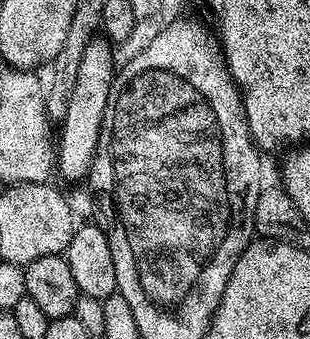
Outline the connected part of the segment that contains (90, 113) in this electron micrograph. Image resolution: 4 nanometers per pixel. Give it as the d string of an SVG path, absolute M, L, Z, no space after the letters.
M93 40L86 44L77 80L73 91L70 92L66 114L63 121L59 123L58 145L55 147L55 169L68 182L76 182L79 178L89 177L102 132L104 113L108 107L108 97L112 91L114 77L112 50L114 50L113 43L107 40Z

